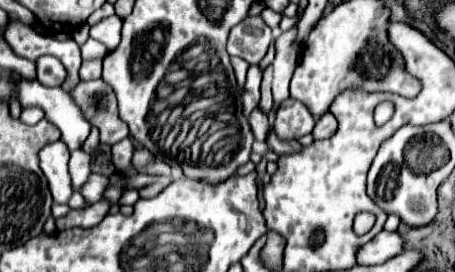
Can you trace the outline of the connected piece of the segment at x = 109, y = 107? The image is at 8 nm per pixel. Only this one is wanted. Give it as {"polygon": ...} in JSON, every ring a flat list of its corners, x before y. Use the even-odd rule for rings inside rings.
{"polygon":[[80,80,72,88,72,96,92,96,92,124,98,124,100,140,104,144,116,144,128,136,128,126,118,116,118,102,114,90,102,80],[98,114,98,120,94,120]]}

